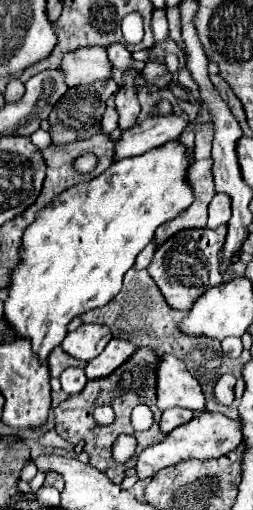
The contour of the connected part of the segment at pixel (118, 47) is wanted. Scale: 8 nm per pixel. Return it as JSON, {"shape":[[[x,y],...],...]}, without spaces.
{"shape":[[[111,44],[107,46],[108,57],[112,62],[112,65],[117,68],[124,70],[127,67],[134,67],[139,73],[145,66],[144,62],[136,61],[132,58],[131,53],[122,44]]]}

